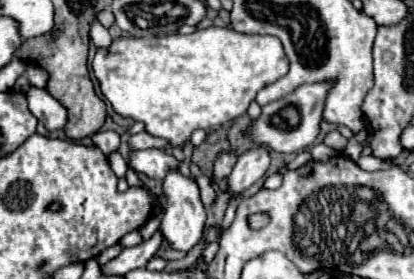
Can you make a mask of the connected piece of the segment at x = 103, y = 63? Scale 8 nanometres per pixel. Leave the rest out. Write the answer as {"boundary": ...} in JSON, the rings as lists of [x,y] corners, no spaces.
{"boundary":[[[206,27],[190,35],[174,33],[154,39],[114,39],[110,49],[96,51],[92,61],[92,73],[100,81],[100,93],[114,111],[134,121],[144,121],[148,133],[164,137],[176,147],[182,147],[194,129],[220,127],[244,115],[254,95],[278,81],[286,71],[286,53],[274,35],[242,35],[230,27]]]}

